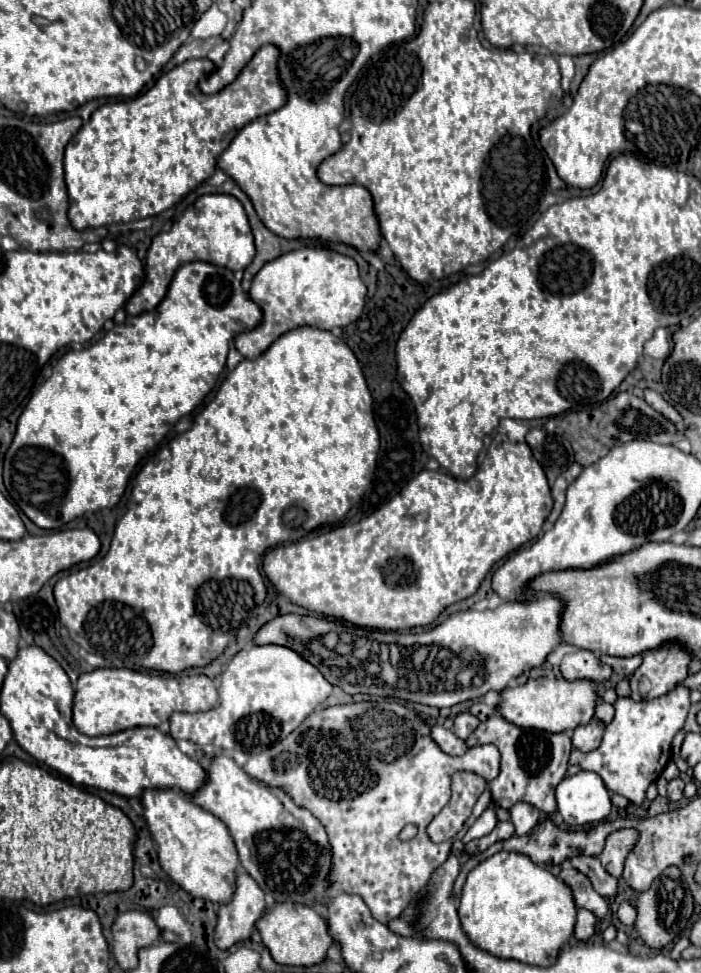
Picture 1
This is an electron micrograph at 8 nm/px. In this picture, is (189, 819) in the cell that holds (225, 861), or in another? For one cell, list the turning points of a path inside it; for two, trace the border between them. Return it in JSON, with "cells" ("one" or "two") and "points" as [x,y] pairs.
{"cells":"one","points":[[197,853],[186,841]]}

